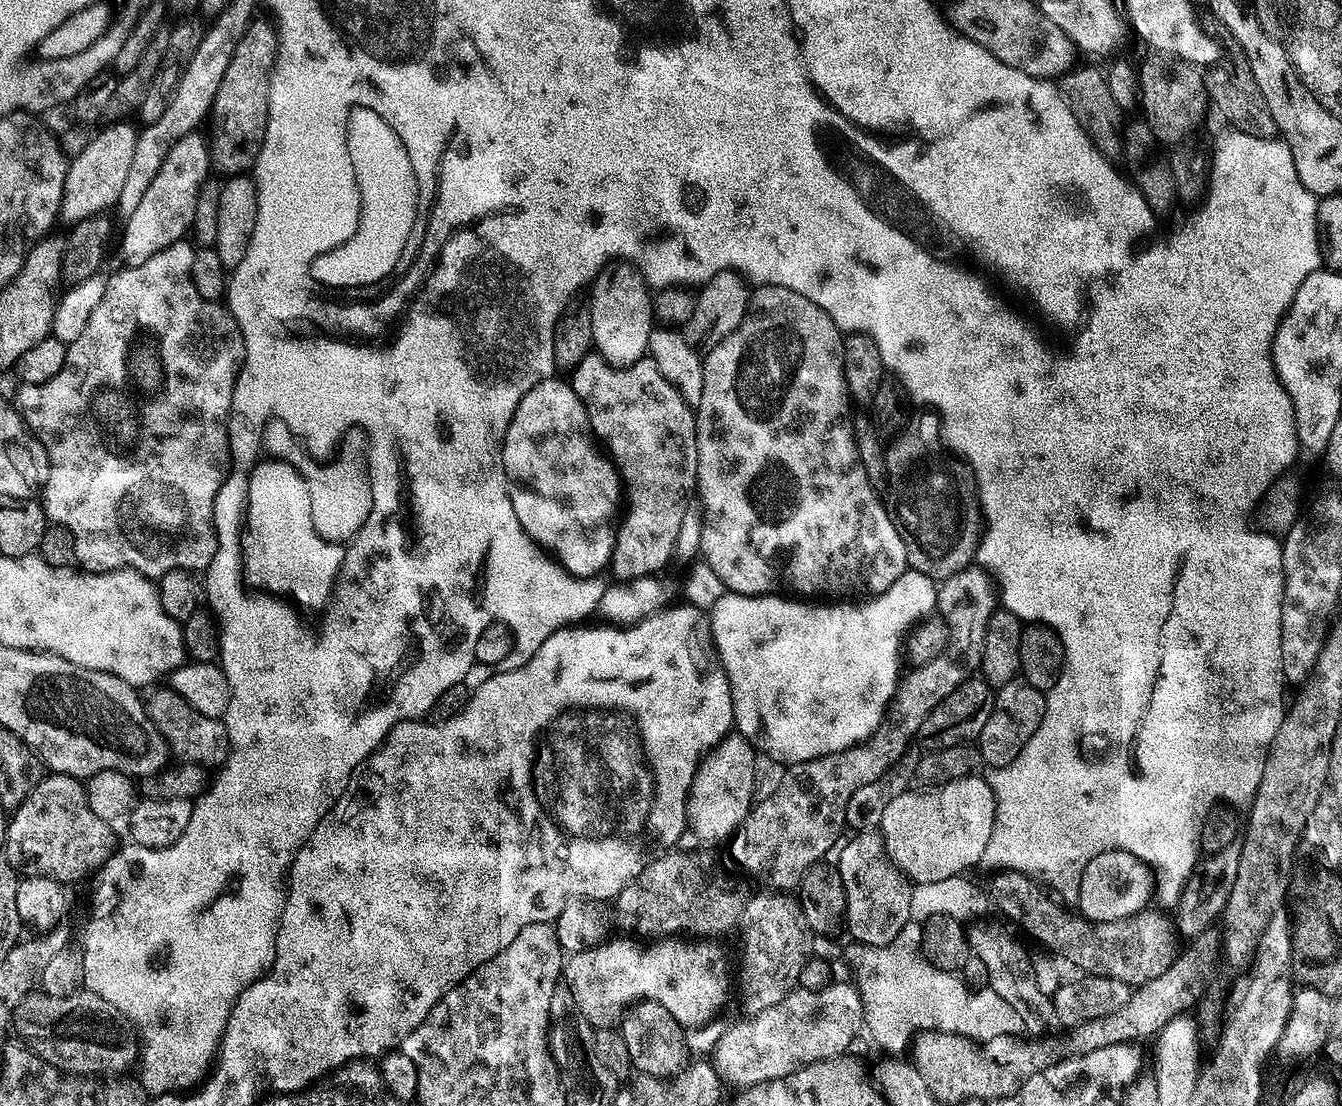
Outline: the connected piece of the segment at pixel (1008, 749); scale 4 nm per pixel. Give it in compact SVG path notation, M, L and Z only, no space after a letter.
M1017 678L999 685L994 692L992 712L986 718L985 725L982 726L978 737L978 745L980 744L980 752L978 748L979 759L983 763L985 760L988 766L992 768L1001 768L1010 762L1014 762L1014 758L1018 758L1022 746L1026 746L1026 742L1030 742L1030 738L1042 722L1045 699L1045 693L1041 689L1029 684L1023 678Z

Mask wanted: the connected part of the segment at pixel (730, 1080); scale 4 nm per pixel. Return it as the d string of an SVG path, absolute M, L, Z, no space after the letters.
M833 982L817 992L797 987L769 1009L762 1010L751 1018L744 1018L741 1024L725 1027L720 1034L720 1043L710 1053L710 1063L725 1085L733 1084L736 1090L743 1090L751 1084L761 1084L763 1080L782 1078L786 1074L797 1072L805 1064L845 1055L851 1049L848 1047L851 1046L852 1039L864 1027L863 1002L855 983Z

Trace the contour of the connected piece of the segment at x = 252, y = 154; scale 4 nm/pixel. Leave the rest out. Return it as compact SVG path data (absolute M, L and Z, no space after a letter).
M253 19L242 34L238 46L234 50L234 58L230 58L230 66L226 66L226 74L222 74L222 86L218 86L216 100L212 103L212 112L220 112L220 121L216 124L216 133L210 136L210 151L215 171L225 174L247 173L256 163L256 155L260 152L260 144L264 140L264 127L267 122L268 99L270 98L270 69L276 63L276 53L280 40L276 36L276 26L271 19Z

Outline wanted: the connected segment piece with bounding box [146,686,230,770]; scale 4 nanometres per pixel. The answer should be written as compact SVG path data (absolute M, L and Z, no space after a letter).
M168 686L158 689L152 697L147 697L146 707L148 717L154 722L158 734L162 734L173 757L180 756L176 758L189 764L201 765L208 770L211 770L212 767L215 769L227 761L230 745L228 728L224 725L223 719L207 716L194 710L190 702L183 700Z

